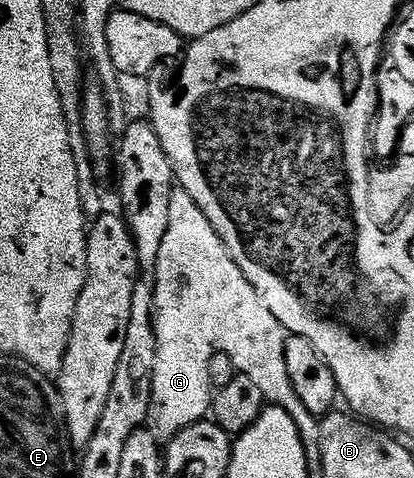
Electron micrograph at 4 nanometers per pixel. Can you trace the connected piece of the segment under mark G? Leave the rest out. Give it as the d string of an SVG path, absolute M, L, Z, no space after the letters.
M180 190L174 191L171 198L171 222L167 222L167 234L163 234L163 246L159 246L153 307L157 329L157 357L151 424L158 437L177 436L187 426L197 424L210 415L214 393L209 382L209 363L216 352L225 352L233 359L238 373L251 378L251 382L255 382L255 386L263 390L270 405L287 410L287 414L291 414L306 445L313 446L316 440L318 443L322 439L318 417L307 410L287 374L285 327L273 317L271 310L267 310L263 298L254 290L251 282L247 282L243 270L239 270L239 266L225 249L225 243L221 241L211 222L207 222L203 210L199 210L191 194Z

